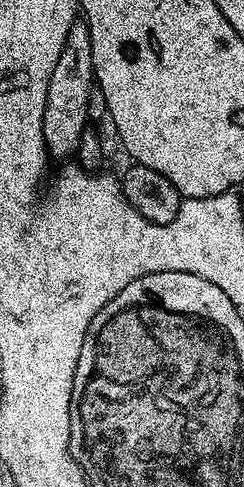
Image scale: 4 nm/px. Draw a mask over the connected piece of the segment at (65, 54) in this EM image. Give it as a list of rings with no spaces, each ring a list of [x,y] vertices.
[[[77,20],[70,24],[70,32],[66,32],[66,44],[62,44],[58,64],[54,64],[54,72],[50,72],[50,84],[46,88],[42,136],[48,149],[49,159],[68,157],[71,159],[77,153],[84,129],[90,124],[88,105],[93,85],[90,28],[87,22]]]

